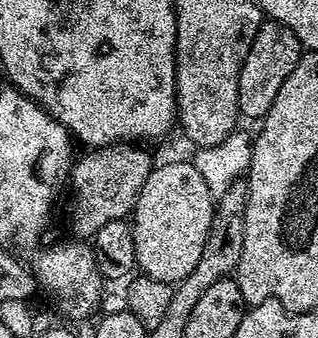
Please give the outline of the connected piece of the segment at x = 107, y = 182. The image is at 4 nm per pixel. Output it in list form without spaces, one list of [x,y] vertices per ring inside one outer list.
[[[132,143],[118,145],[106,145],[93,148],[85,157],[77,156],[72,169],[72,229],[77,238],[92,239],[106,223],[125,220],[136,207],[136,200],[142,191],[142,183],[151,175],[154,168],[154,160],[147,153],[147,148],[137,147]]]

